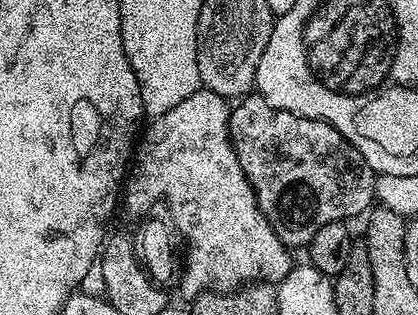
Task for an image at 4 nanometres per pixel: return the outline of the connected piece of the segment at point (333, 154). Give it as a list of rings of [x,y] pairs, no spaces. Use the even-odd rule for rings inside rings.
[[[253,92],[248,96],[242,97],[229,111],[229,138],[233,141],[233,147],[237,153],[239,164],[243,168],[243,172],[247,176],[247,180],[252,184],[253,191],[257,197],[259,208],[269,219],[269,223],[276,230],[281,241],[290,248],[308,247],[309,241],[315,236],[315,232],[319,232],[319,228],[323,228],[323,224],[331,224],[332,222],[345,222],[349,218],[357,218],[366,213],[374,205],[375,202],[375,184],[377,183],[377,175],[367,164],[367,160],[363,160],[361,153],[349,143],[344,136],[338,132],[334,126],[327,124],[318,118],[308,118],[307,116],[299,116],[295,112],[287,112],[275,108],[271,104],[267,104],[267,100],[262,98],[260,94]]]

